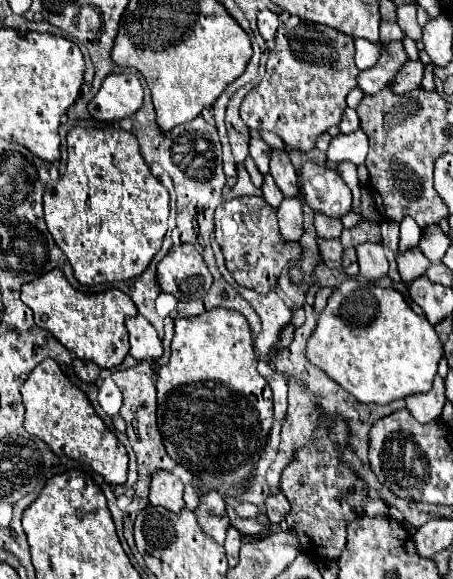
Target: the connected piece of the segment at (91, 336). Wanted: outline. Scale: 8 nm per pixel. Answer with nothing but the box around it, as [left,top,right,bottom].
[21,270,135,368]

